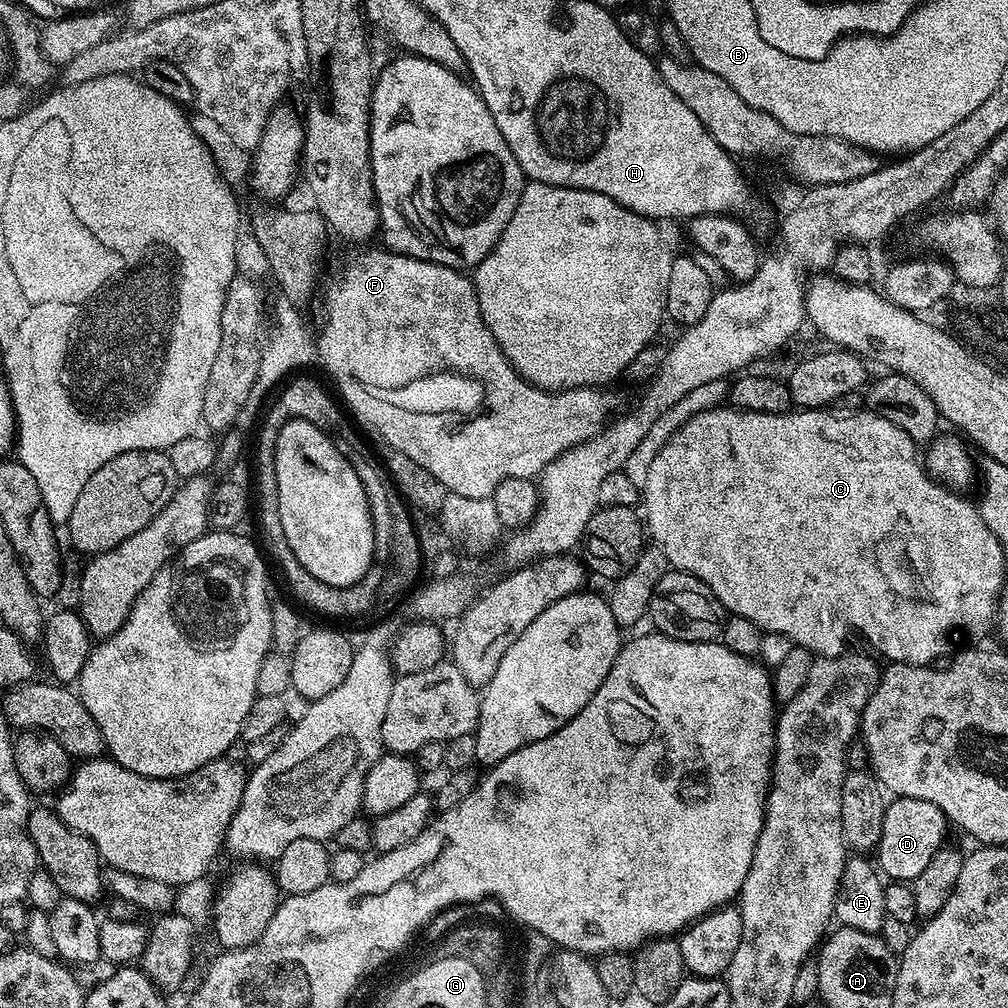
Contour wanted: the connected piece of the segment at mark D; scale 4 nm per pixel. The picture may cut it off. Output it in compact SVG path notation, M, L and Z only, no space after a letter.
M901 796L893 799L882 822L882 838L878 849L879 871L892 882L911 882L918 878L918 874L926 870L930 858L934 858L939 848L945 847L944 831L947 828L950 828L949 821L938 806L918 798Z

